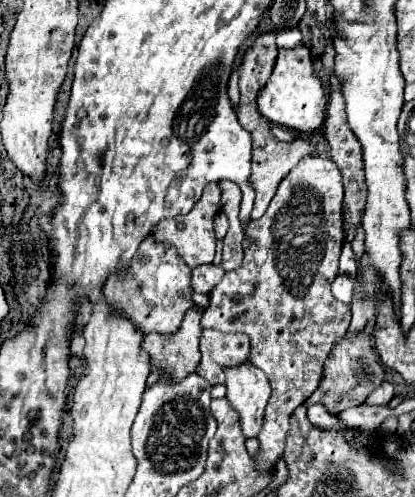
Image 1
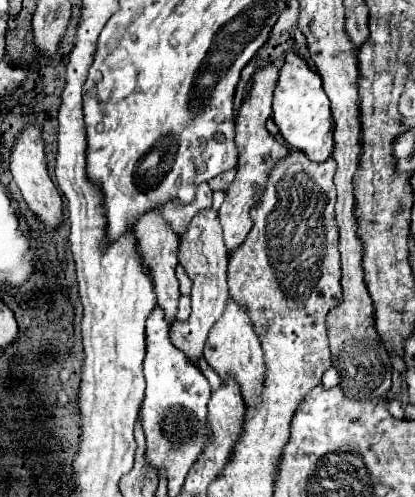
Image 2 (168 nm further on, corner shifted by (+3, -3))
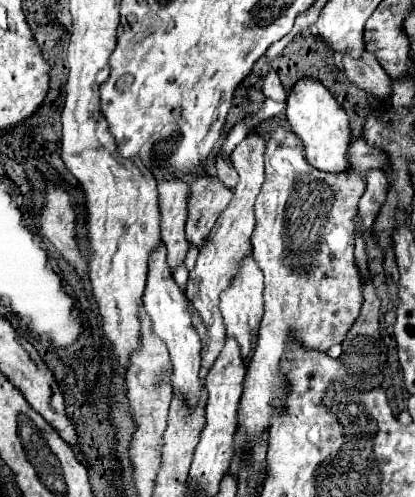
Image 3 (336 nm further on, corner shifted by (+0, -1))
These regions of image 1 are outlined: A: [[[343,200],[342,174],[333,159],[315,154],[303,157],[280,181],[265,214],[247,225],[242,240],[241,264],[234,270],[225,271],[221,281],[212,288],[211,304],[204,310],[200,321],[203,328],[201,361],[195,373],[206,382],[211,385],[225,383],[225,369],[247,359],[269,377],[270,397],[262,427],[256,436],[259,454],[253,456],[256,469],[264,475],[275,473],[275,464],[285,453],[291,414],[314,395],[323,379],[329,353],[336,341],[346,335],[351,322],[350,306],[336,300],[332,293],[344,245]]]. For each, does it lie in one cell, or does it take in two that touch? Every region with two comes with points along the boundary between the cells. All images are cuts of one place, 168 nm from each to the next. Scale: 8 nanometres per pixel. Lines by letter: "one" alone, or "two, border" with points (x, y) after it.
A: two, border (203, 329), (213, 328), (225, 332), (243, 333), (249, 339), (249, 358)

